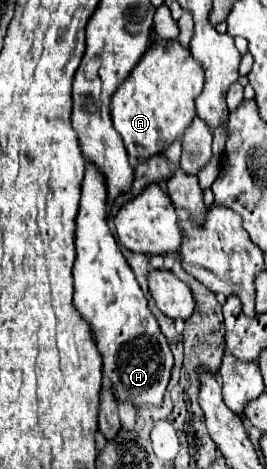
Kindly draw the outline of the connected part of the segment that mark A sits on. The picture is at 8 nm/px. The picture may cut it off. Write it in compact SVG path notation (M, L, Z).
M176 39L160 41L148 47L140 63L134 67L130 77L114 93L110 115L114 129L120 133L124 147L134 159L150 159L166 151L168 145L182 139L192 119L196 117L194 99L204 89L204 71L200 63L180 47Z

